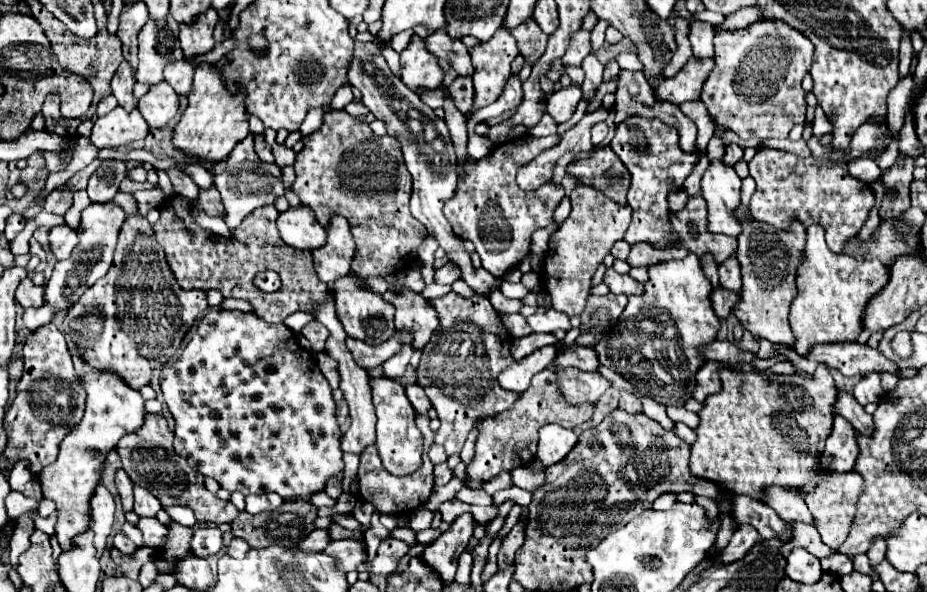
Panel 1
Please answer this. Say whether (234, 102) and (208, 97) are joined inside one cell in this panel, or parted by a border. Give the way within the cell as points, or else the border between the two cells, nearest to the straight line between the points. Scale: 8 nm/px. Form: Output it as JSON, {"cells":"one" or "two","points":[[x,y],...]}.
{"cells":"one","points":[[220,106]]}

